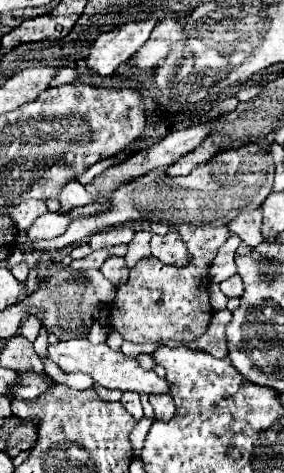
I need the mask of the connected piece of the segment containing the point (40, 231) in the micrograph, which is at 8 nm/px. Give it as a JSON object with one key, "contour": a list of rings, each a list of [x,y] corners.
{"contour":[[[47,212],[43,216],[39,216],[33,226],[27,230],[27,236],[29,240],[35,240],[35,238],[55,238],[59,234],[65,232],[65,228],[69,226],[73,218],[67,216],[67,214],[59,214],[59,212]]]}

